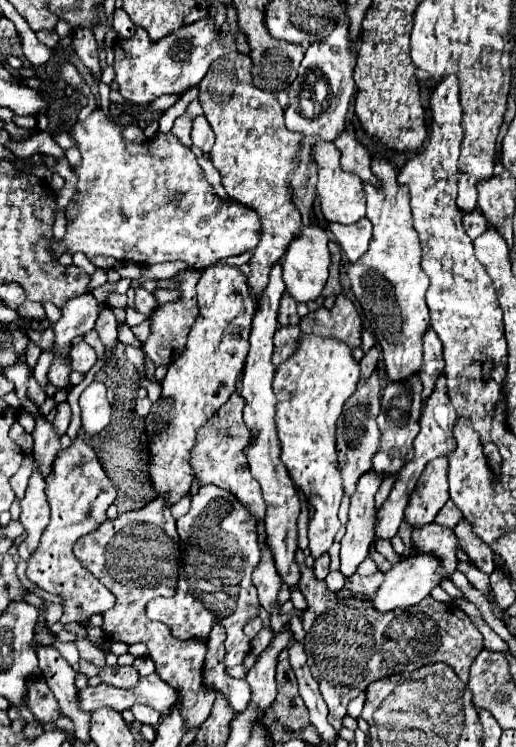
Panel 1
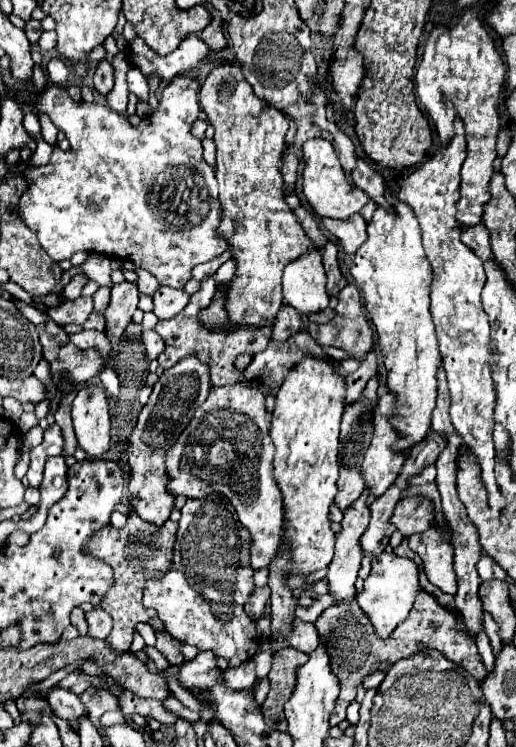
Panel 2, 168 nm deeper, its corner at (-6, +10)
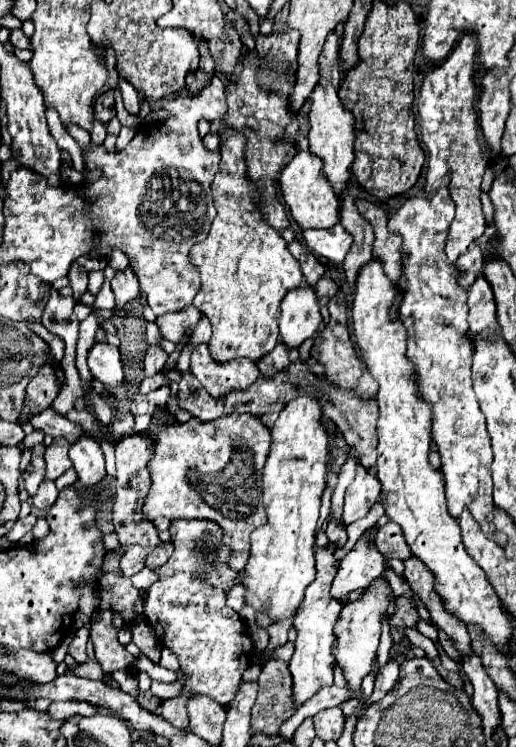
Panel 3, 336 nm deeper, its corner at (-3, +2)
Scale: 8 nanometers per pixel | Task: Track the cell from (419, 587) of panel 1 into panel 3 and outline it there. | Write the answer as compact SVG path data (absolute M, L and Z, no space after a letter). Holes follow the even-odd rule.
M383 576L375 578L371 586L363 592L361 600L347 602L341 610L341 618L337 622L337 646L333 648L333 654L335 654L335 664L343 670L345 682L349 686L349 700L359 696L361 680L369 674L371 662L377 656L377 646L381 636L381 614L387 612L389 592L391 592L389 582L385 582Z

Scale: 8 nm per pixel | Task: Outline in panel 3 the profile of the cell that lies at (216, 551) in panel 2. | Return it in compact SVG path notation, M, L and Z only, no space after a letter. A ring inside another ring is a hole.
M177 520L177 522L171 522L169 532L171 532L171 544L173 544L175 552L163 566L157 568L159 582L155 582L149 590L149 594L145 596L145 620L153 628L157 640L163 646L171 648L179 658L181 672L183 672L183 676L187 676L181 694L185 694L185 696L207 694L217 704L225 706L235 698L237 688L241 684L241 676L251 666L253 654L255 654L255 648L253 648L253 642L251 642L245 622L237 616L235 610L227 608L227 604L225 604L225 596L235 586L239 574L233 572L227 564L231 558L231 550L225 548L225 544L221 544L223 532L215 522Z

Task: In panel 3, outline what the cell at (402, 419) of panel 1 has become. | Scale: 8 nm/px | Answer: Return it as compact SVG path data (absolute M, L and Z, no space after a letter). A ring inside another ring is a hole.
M357 466L357 476L353 484L345 492L345 506L343 506L343 524L353 524L355 520L367 516L371 506L379 500L381 484L373 470Z

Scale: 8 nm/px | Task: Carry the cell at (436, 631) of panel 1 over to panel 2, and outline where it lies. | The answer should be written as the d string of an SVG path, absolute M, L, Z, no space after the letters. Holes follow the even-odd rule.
M424 594L424 604L414 606L410 616L404 622L400 622L400 626L396 626L390 638L376 638L376 632L372 630L372 624L368 622L368 616L364 612L346 612L346 606L340 608L340 604L326 608L318 616L314 624L318 630L320 642L326 646L332 672L340 680L340 696L336 700L334 712L330 714L332 726L340 724L346 718L346 708L356 698L356 686L368 674L376 670L388 670L400 658L416 656L420 650L436 648L448 660L466 668L476 680L482 680L486 676L486 666L476 650L476 638L468 638L468 630L464 630L464 622L460 622L460 614L438 604L434 596L432 596L432 604L426 606L426 596L428 594Z

